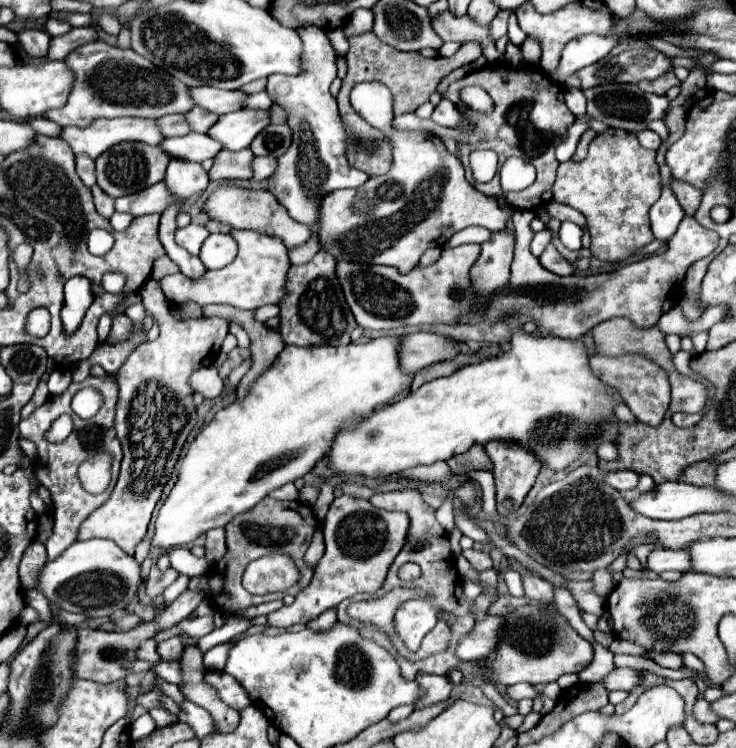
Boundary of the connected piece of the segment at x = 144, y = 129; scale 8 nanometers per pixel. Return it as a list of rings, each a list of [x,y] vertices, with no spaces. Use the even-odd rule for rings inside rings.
[[[156,118],[96,120],[88,128],[66,126],[62,130],[62,138],[72,146],[74,154],[84,152],[90,158],[98,158],[102,152],[106,152],[118,142],[138,140],[146,144],[160,144],[164,140],[164,134],[160,134]]]

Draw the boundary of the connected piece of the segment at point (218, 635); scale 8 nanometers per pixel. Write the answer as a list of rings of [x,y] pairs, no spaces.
[[[228,616],[226,624],[224,624],[222,628],[212,630],[210,634],[206,634],[206,636],[202,636],[202,638],[198,640],[198,648],[200,648],[202,652],[206,652],[206,650],[210,650],[210,648],[218,646],[220,642],[228,642],[228,640],[232,640],[234,636],[238,636],[238,634],[246,632],[250,626],[252,626],[252,624],[250,624],[250,620],[248,620],[248,618]]]

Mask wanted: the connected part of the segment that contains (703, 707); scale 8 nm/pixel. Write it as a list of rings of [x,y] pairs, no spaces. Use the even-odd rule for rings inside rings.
[[[700,698],[696,702],[696,706],[694,706],[694,718],[700,720],[700,722],[710,722],[710,724],[716,724],[720,720],[720,716],[716,712],[712,712],[710,704],[704,698]]]

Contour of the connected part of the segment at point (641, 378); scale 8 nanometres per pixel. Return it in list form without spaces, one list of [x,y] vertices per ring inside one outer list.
[[[594,354],[590,358],[590,366],[596,374],[604,378],[604,382],[620,390],[626,406],[632,410],[632,414],[640,422],[648,426],[658,426],[664,420],[664,414],[670,404],[670,380],[668,380],[666,370],[656,366],[656,362],[652,362],[650,358],[644,358],[644,354],[624,354],[620,358]]]

